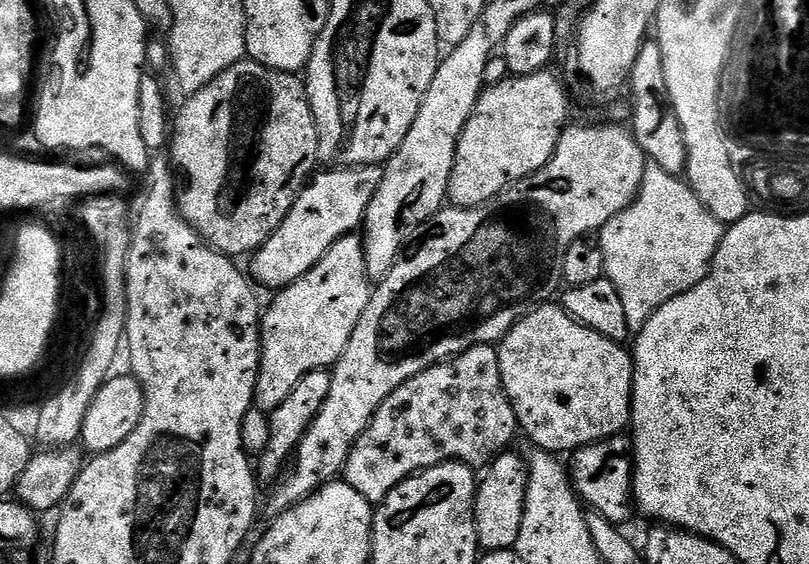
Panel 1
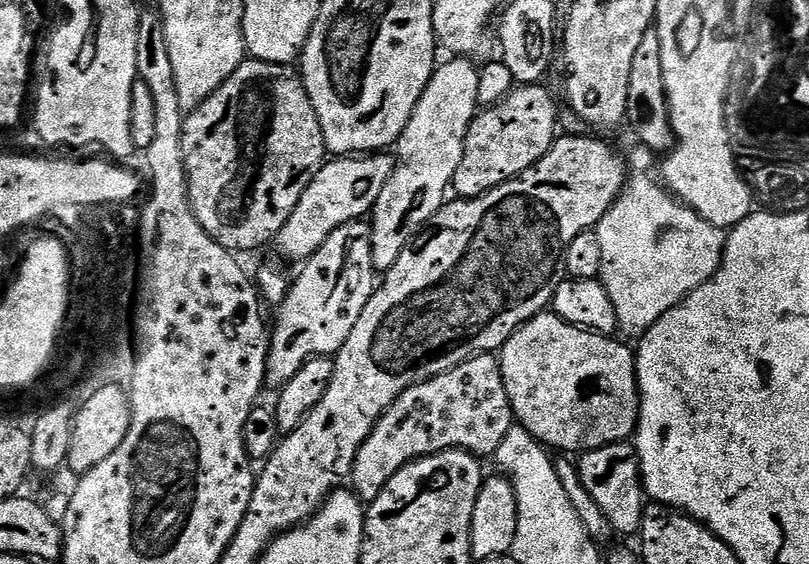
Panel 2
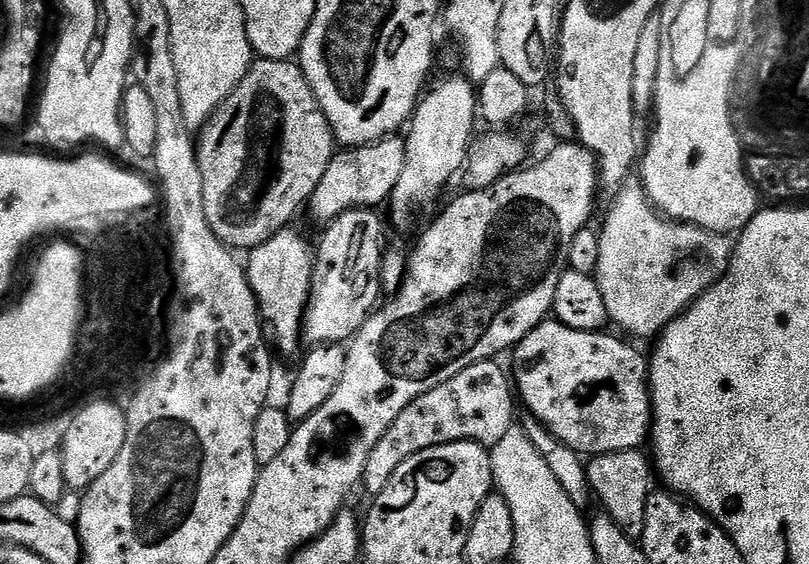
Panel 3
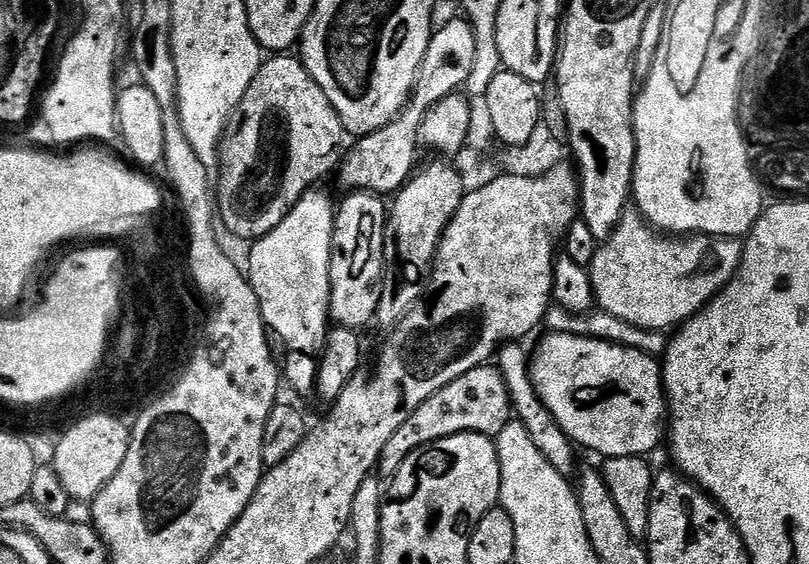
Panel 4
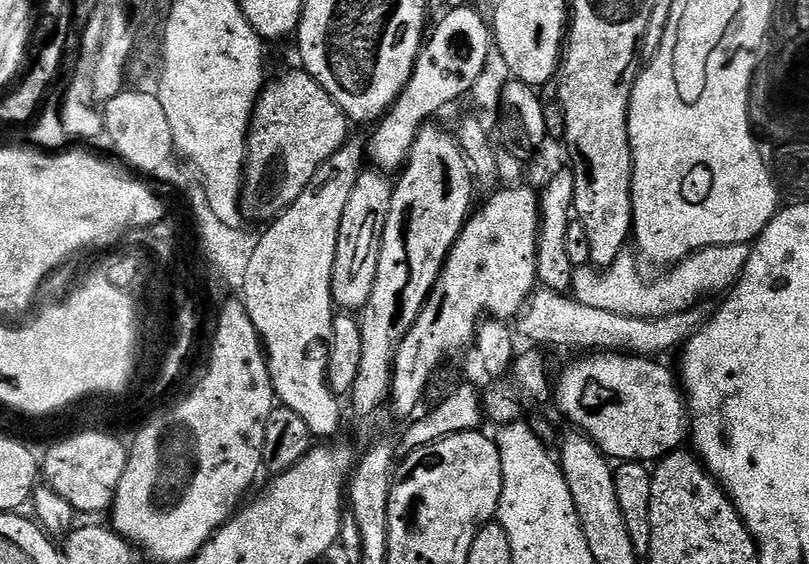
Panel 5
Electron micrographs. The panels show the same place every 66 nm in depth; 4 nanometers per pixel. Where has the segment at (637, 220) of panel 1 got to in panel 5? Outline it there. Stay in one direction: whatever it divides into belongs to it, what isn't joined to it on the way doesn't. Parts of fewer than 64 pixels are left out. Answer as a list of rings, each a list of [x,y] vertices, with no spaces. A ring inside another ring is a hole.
[[[723,244],[699,248],[690,253],[685,260],[667,269],[665,276],[657,280],[644,280],[640,268],[636,265],[637,257],[624,250],[619,258],[603,270],[595,267],[572,269],[571,295],[582,306],[594,306],[594,310],[610,310],[614,314],[626,314],[626,318],[666,318],[670,314],[688,312],[697,307],[703,296],[711,292],[724,294],[739,280],[742,270],[752,253],[746,244]]]

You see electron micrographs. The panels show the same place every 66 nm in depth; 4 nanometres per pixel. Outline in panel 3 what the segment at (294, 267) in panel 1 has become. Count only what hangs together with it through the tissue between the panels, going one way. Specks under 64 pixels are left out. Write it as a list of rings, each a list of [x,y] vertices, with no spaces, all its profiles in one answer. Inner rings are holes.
[[[396,134],[373,144],[363,144],[361,148],[337,151],[330,166],[326,166],[326,174],[322,174],[322,182],[318,182],[312,195],[310,209],[313,218],[327,226],[352,208],[379,209],[379,204],[383,200],[385,203],[391,197],[394,186],[398,186],[398,178],[404,167],[406,146],[404,140]]]

